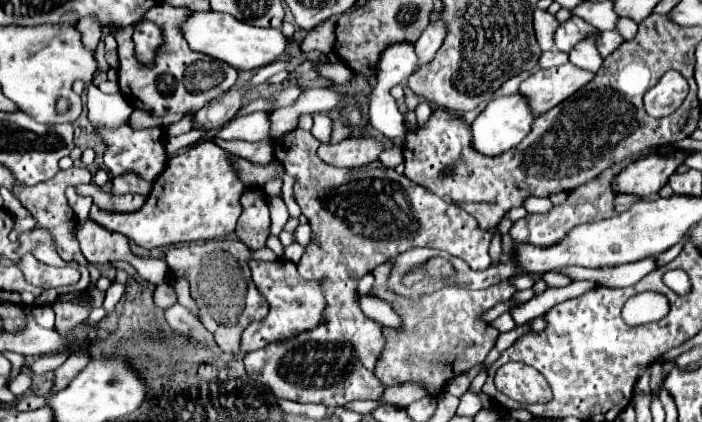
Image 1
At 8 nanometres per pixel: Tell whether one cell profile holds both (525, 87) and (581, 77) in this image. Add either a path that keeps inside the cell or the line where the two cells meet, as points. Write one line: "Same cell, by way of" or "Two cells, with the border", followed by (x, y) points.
Same cell, by way of (553, 87)

